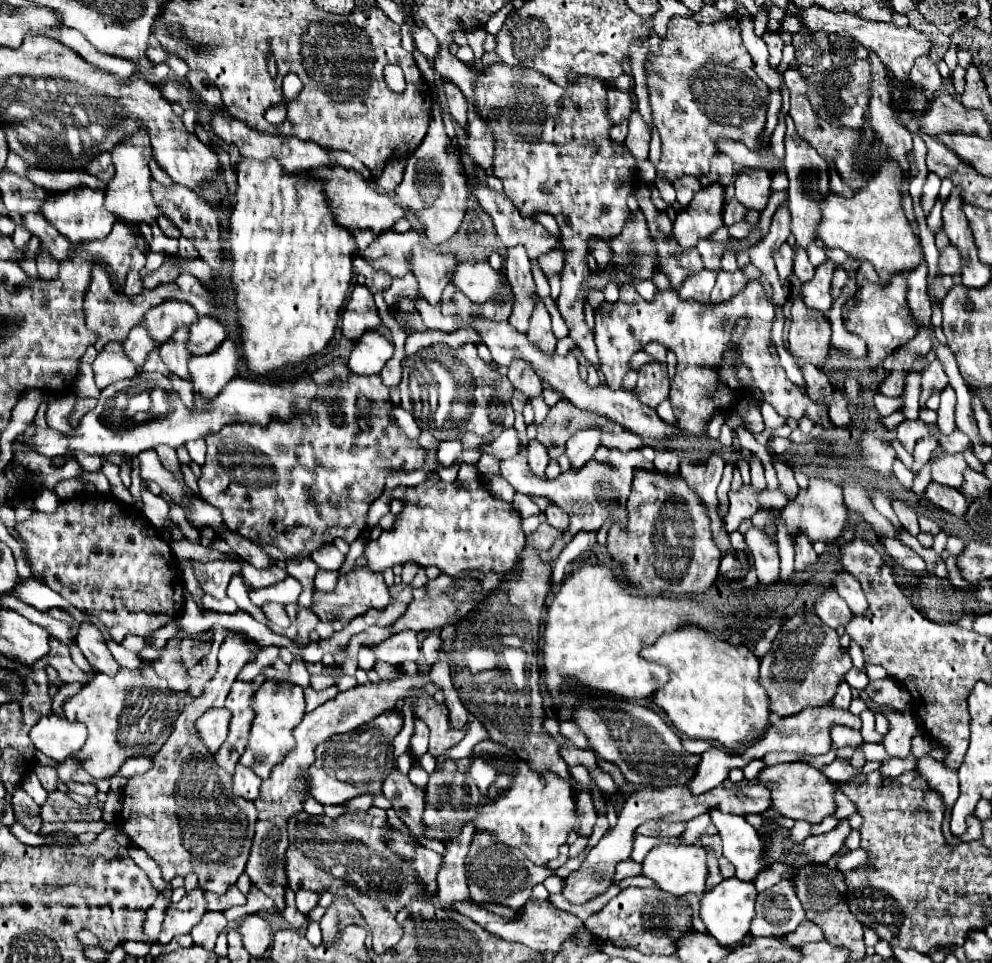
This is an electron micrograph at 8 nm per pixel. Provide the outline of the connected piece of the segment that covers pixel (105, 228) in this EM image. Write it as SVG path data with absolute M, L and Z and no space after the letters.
M80 188L80 190L70 190L66 194L48 196L44 200L42 214L62 236L66 236L74 244L104 240L110 234L114 222L124 222L120 216L108 212L104 204L100 202L100 198L96 198L96 190L90 190L90 188Z

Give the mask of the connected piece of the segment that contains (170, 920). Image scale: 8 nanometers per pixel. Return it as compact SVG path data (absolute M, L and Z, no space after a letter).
M196 888L188 892L176 904L171 904L164 914L164 924L158 942L168 944L178 934L188 934L204 915L205 892Z

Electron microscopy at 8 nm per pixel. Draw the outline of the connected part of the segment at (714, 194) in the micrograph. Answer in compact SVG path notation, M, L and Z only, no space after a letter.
M714 182L708 188L702 188L694 194L692 204L678 212L674 222L674 238L682 248L694 248L698 240L708 238L722 226L722 206L724 206L724 188Z

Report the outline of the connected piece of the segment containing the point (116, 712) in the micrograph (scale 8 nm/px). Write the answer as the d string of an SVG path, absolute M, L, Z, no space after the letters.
M120 668L118 676L106 676L98 672L94 674L94 680L90 680L90 684L82 686L82 690L64 704L66 718L70 722L82 722L88 728L86 744L72 758L78 760L92 778L110 778L110 774L116 774L120 770L126 758L144 754L144 752L128 752L128 746L118 744L120 712L124 708L124 700L120 700L120 690L124 690L124 668Z

